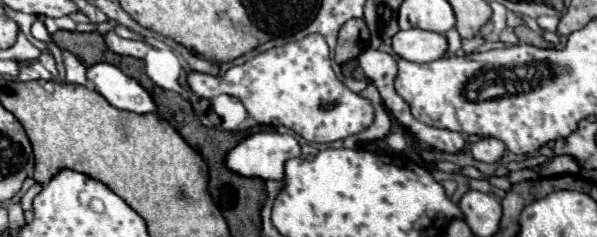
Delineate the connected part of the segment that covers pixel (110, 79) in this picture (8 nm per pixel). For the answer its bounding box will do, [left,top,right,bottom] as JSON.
[88,64,156,114]

